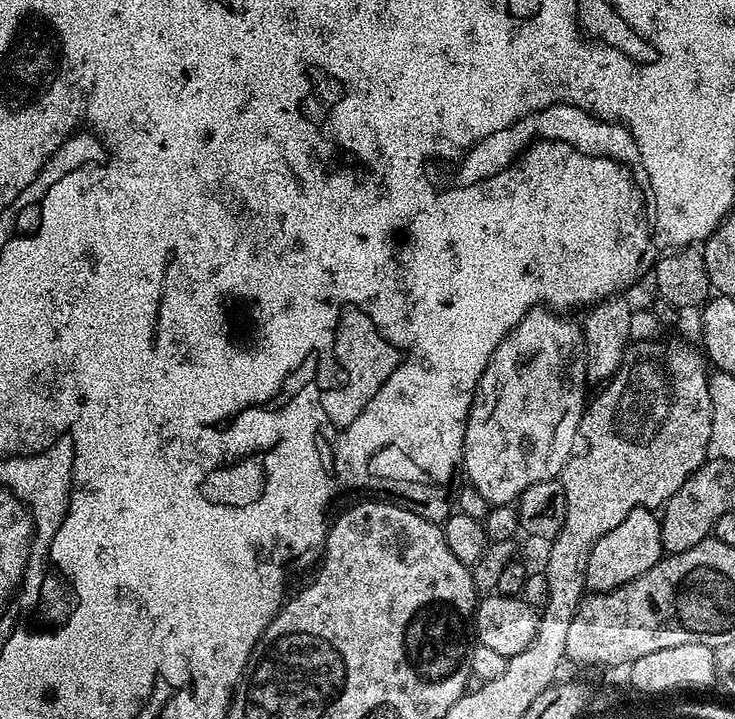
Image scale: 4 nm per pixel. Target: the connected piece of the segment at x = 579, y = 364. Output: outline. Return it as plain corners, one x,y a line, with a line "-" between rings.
547,306
531,308
522,322
502,338
478,382
466,422
462,468
468,471
467,483
486,498
489,506
515,505
534,482
557,479
572,457
574,438
586,407
584,387
588,388
590,383
584,357
584,329
568,319
572,318

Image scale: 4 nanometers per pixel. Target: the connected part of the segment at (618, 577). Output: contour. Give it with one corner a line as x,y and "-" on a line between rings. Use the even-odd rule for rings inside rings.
635,508
610,530
610,534
602,534
598,542
594,542
594,550
590,550
590,562
586,562
585,589
589,593
609,592
623,584
629,584
634,578
646,574
650,566
654,566
665,555
662,546
662,530
660,516
650,508

